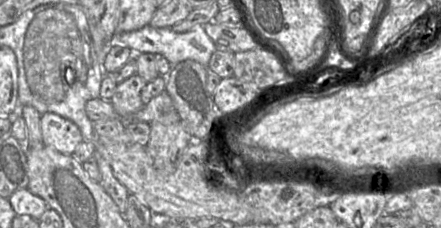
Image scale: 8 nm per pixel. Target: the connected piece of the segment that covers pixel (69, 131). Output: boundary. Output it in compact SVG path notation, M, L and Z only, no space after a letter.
M46 112L40 117L42 142L66 155L71 155L84 141L79 127L58 114Z

